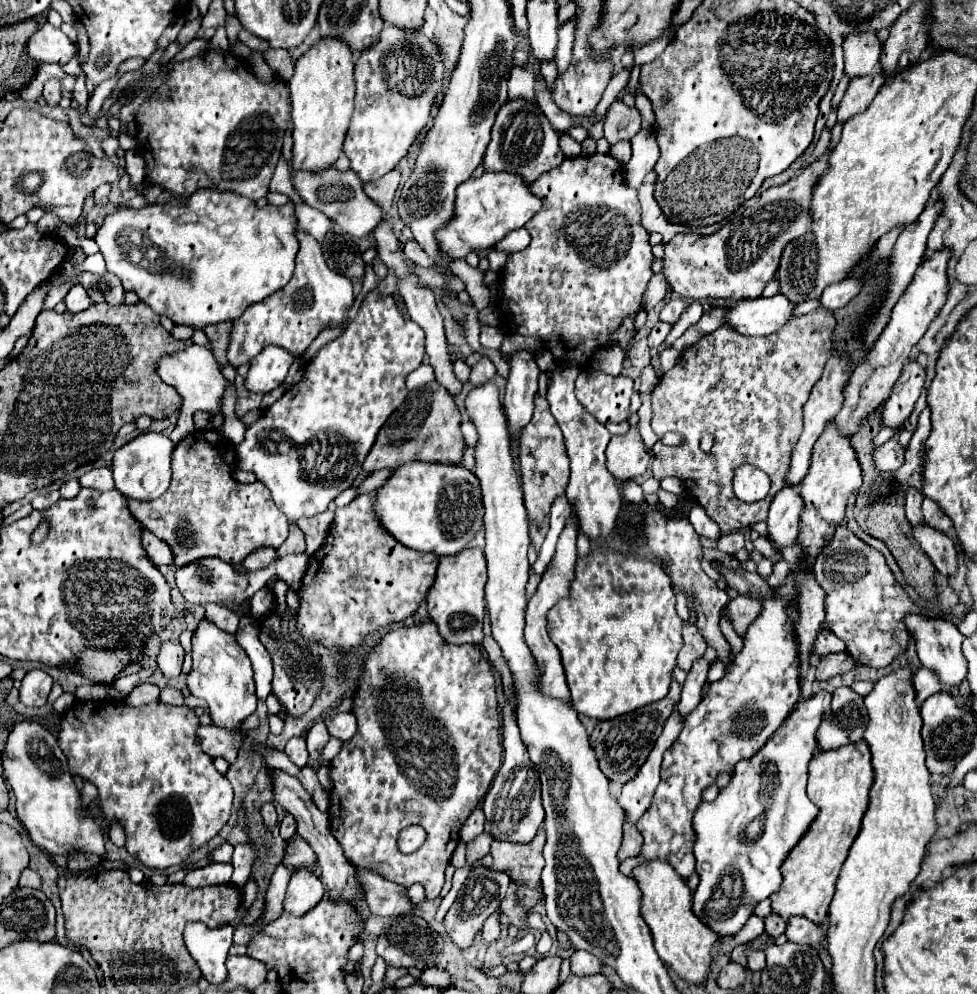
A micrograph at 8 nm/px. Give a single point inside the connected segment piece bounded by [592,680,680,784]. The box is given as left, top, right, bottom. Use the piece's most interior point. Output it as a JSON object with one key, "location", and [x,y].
{"location":[622,745]}

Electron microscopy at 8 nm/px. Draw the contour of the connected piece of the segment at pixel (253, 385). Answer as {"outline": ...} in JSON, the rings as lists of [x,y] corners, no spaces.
{"outline":[[[274,346],[264,348],[250,362],[250,370],[244,380],[246,390],[266,394],[266,392],[278,388],[284,382],[292,362],[294,362],[294,358],[284,348],[274,348]]]}

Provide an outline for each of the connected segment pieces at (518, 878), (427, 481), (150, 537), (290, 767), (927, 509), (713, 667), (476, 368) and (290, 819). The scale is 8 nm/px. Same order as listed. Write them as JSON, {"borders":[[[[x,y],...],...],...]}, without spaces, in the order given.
{"borders":[[[[540,830],[530,844],[492,840],[490,846],[494,868],[504,868],[510,872],[514,884],[518,886],[518,896],[524,908],[542,902],[540,872],[544,868],[544,856],[542,856],[544,840],[546,840],[544,830]]],[[[410,462],[398,466],[374,498],[378,524],[400,544],[420,552],[450,556],[460,552],[482,528],[478,478],[464,466]]],[[[142,532],[142,548],[146,550],[146,556],[150,558],[152,564],[160,566],[160,564],[172,564],[172,556],[170,556],[170,548],[166,548],[166,544],[162,544],[162,540],[158,540],[152,532]]],[[[262,748],[262,754],[264,754],[264,760],[266,760],[272,768],[280,768],[280,770],[288,772],[290,776],[298,776],[300,768],[298,768],[296,764],[292,764],[286,754],[282,754],[282,752],[278,752],[278,750],[266,750],[266,748]]],[[[924,498],[922,514],[924,514],[924,520],[926,520],[926,524],[930,528],[936,528],[940,532],[948,532],[952,528],[952,520],[942,512],[942,508],[938,506],[938,502],[934,502],[930,498]]],[[[730,648],[726,660],[718,660],[718,658],[716,658],[716,660],[710,664],[710,670],[708,670],[708,682],[722,680],[722,678],[726,676],[726,670],[728,670],[728,666],[730,666],[732,662],[734,662],[734,650]]],[[[480,358],[480,362],[472,366],[468,382],[470,382],[472,386],[482,386],[482,384],[486,384],[488,380],[492,380],[494,376],[496,376],[494,364],[492,364],[488,358]]],[[[286,814],[284,820],[282,820],[282,824],[280,824],[280,836],[282,836],[284,840],[290,840],[294,832],[296,832],[296,820],[294,820],[294,816]]]]}

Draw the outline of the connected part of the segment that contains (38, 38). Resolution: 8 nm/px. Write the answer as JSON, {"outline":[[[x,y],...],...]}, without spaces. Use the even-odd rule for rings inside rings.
{"outline":[[[48,22],[30,36],[26,48],[32,60],[56,62],[60,66],[68,64],[70,58],[76,54],[76,46],[66,38],[66,34]]]}

